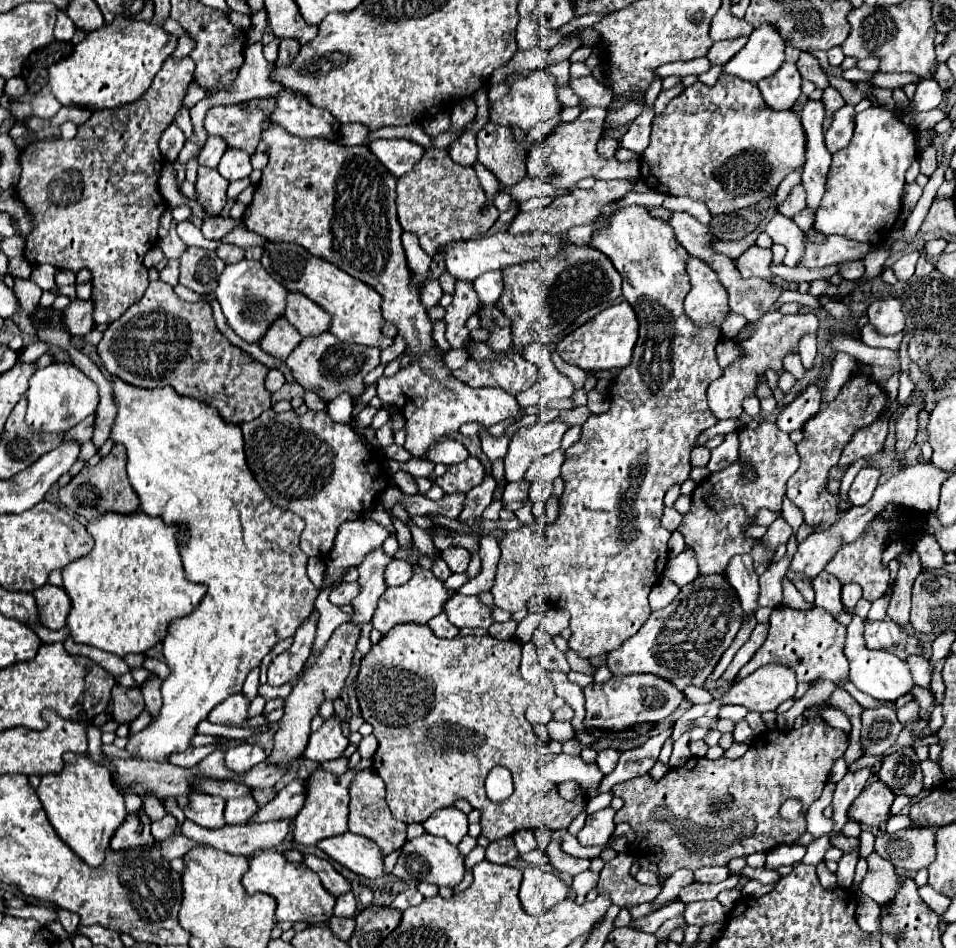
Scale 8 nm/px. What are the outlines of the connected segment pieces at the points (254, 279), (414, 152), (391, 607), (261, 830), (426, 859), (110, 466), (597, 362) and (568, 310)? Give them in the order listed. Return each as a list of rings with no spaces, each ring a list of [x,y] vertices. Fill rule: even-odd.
[[[245,258],[223,270],[219,276],[219,288],[215,290],[215,298],[225,312],[227,324],[247,342],[259,342],[269,324],[285,312],[285,294],[287,290],[269,276],[261,262]]]
[[[373,140],[369,144],[369,150],[383,162],[383,166],[395,176],[403,176],[407,174],[421,158],[423,158],[423,152],[425,148],[411,142],[411,140]]]
[[[415,564],[413,576],[407,584],[397,586],[397,588],[387,588],[385,594],[379,598],[379,606],[375,610],[371,624],[381,634],[387,634],[391,628],[395,628],[399,624],[427,624],[433,616],[437,616],[443,610],[443,604],[445,604],[445,600],[451,598],[451,594],[453,592],[445,590],[443,582],[437,580],[431,570],[425,570],[419,564]]]
[[[185,820],[181,824],[181,834],[199,842],[199,844],[209,844],[217,850],[225,850],[229,854],[239,854],[239,856],[253,856],[259,850],[265,848],[275,848],[281,844],[289,832],[291,820],[277,820],[277,822],[253,822],[253,824],[243,824],[243,826],[229,826],[225,824],[223,828],[199,828],[199,824]]]
[[[425,834],[415,840],[407,840],[403,846],[403,852],[393,868],[393,876],[401,880],[413,880],[413,882],[429,882],[437,886],[451,886],[455,888],[463,876],[465,876],[465,866],[463,866],[463,856],[459,854],[457,846],[451,846],[443,838],[435,838],[431,834]]]
[[[115,444],[109,456],[105,456],[97,466],[93,468],[83,468],[67,486],[59,490],[59,500],[75,514],[91,520],[101,516],[101,512],[119,512],[119,514],[129,514],[139,510],[139,498],[135,490],[129,484],[127,472],[125,472],[125,448],[121,444]]]
[[[621,302],[617,306],[611,306],[603,312],[599,312],[595,318],[585,322],[581,328],[577,328],[569,336],[565,336],[557,344],[557,352],[567,364],[579,366],[583,370],[595,370],[595,372],[623,370],[627,364],[631,364],[637,334],[639,334],[639,324],[635,320],[635,312],[627,302]]]
[[[565,244],[559,256],[547,260],[531,260],[529,264],[513,264],[503,272],[503,294],[501,308],[511,320],[511,336],[515,352],[523,352],[531,342],[555,342],[575,318],[593,306],[621,296],[621,276],[613,268],[611,260],[597,248],[575,248]]]

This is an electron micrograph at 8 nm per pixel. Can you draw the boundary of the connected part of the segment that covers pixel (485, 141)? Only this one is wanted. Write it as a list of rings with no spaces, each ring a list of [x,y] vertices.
[[[491,120],[477,132],[479,162],[489,168],[505,186],[513,186],[527,176],[527,150],[513,140],[511,128],[491,124]]]

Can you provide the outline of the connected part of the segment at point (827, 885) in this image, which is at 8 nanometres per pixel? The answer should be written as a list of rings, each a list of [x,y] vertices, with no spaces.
[[[821,862],[821,864],[817,866],[817,874],[819,874],[821,886],[823,886],[825,890],[831,890],[831,888],[837,888],[837,886],[839,886],[839,884],[837,884],[837,876],[825,868],[825,862]]]

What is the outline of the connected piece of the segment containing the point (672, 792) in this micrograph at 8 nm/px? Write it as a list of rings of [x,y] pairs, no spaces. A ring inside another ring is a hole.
[[[829,700],[819,702],[815,708],[807,708],[807,710],[803,712],[803,714],[807,716],[807,720],[805,720],[803,726],[797,728],[797,730],[789,730],[789,732],[773,730],[773,732],[763,732],[763,734],[759,734],[759,736],[753,740],[751,748],[749,748],[741,758],[737,758],[737,760],[731,760],[731,758],[725,758],[725,756],[721,756],[721,758],[717,758],[717,760],[695,758],[695,756],[693,756],[691,760],[687,760],[687,764],[683,764],[683,766],[679,766],[679,768],[671,768],[661,780],[655,780],[651,774],[645,774],[645,776],[639,776],[639,778],[633,778],[633,780],[629,780],[629,782],[621,782],[621,784],[613,786],[613,794],[625,800],[623,808],[618,810],[614,816],[614,823],[621,824],[621,822],[627,822],[627,824],[633,828],[633,832],[635,832],[635,840],[633,840],[633,844],[629,844],[629,854],[631,854],[631,856],[647,856],[647,854],[651,852],[651,848],[659,848],[659,850],[661,850],[661,860],[659,860],[657,868],[659,868],[661,878],[669,878],[669,876],[671,876],[675,870],[679,870],[679,868],[691,868],[691,870],[695,870],[695,868],[701,868],[701,866],[727,866],[729,860],[739,858],[739,856],[745,858],[745,856],[755,854],[755,852],[769,852],[769,850],[773,850],[775,846],[781,846],[781,844],[795,844],[795,842],[807,832],[807,820],[805,820],[805,816],[801,816],[801,818],[795,820],[795,822],[781,820],[781,818],[779,818],[779,806],[781,806],[787,798],[799,798],[799,800],[803,802],[803,806],[811,806],[811,802],[815,802],[815,800],[821,796],[821,790],[823,790],[823,786],[825,786],[825,782],[827,782],[827,778],[829,778],[829,772],[831,772],[831,768],[833,768],[833,762],[835,762],[839,756],[843,756],[843,752],[845,752],[847,746],[849,746],[847,732],[843,732],[843,730],[839,730],[839,728],[831,728],[831,726],[823,720],[821,710],[825,710],[825,708],[831,708],[831,706],[829,706]]]

